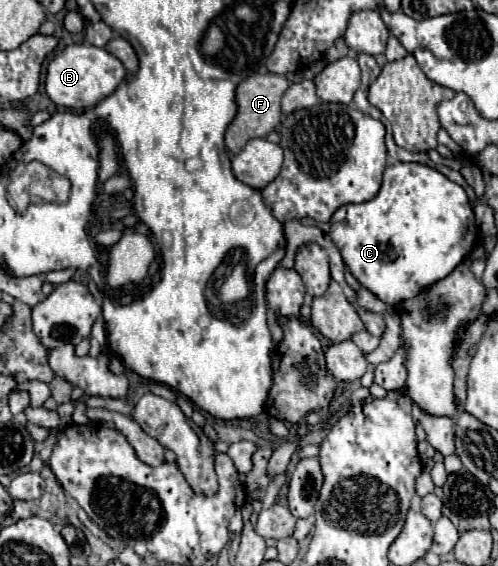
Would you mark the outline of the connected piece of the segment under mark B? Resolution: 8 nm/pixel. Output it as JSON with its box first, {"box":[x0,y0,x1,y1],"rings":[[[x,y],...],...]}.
{"box":[45,44,127,110],"rings":[[[73,44],[59,52],[47,66],[45,88],[49,98],[65,108],[85,110],[97,106],[103,98],[107,98],[127,76],[127,70],[119,58],[115,58],[105,48],[97,48],[93,44]]]}

